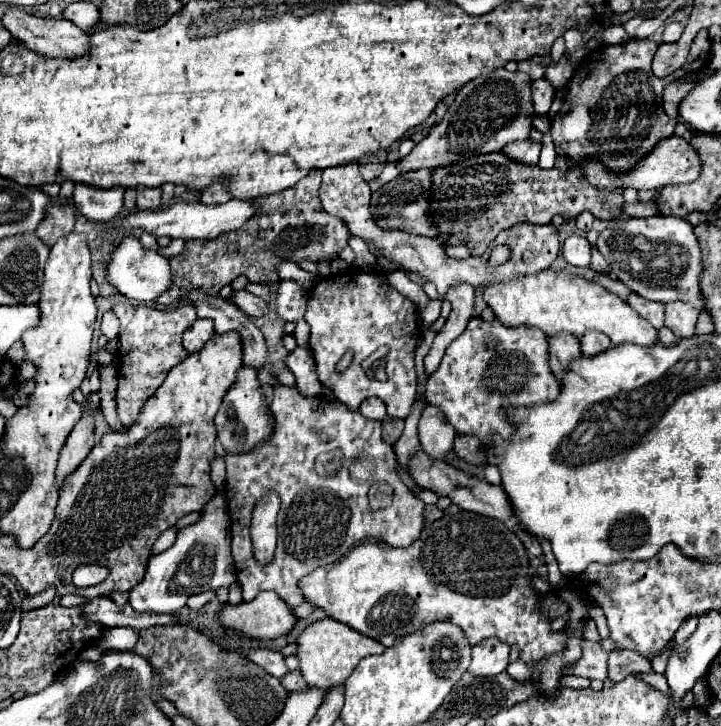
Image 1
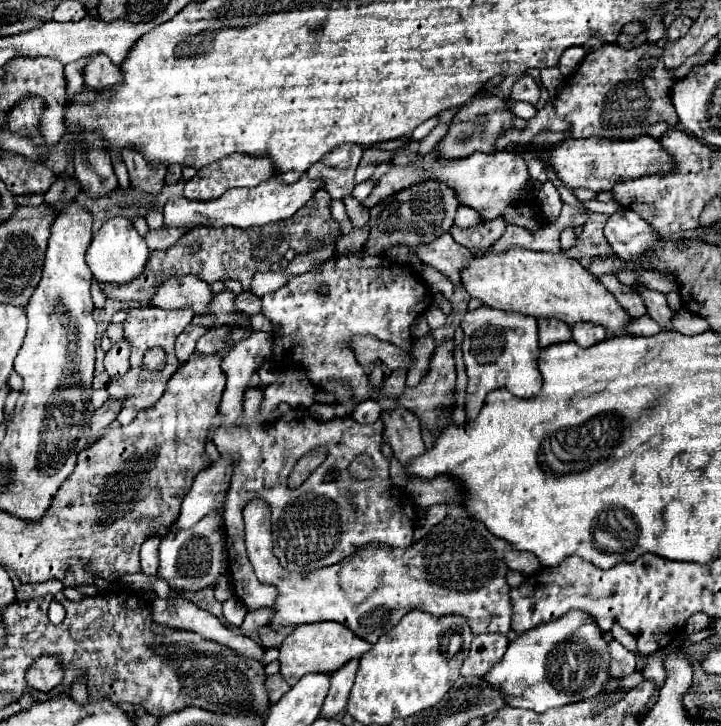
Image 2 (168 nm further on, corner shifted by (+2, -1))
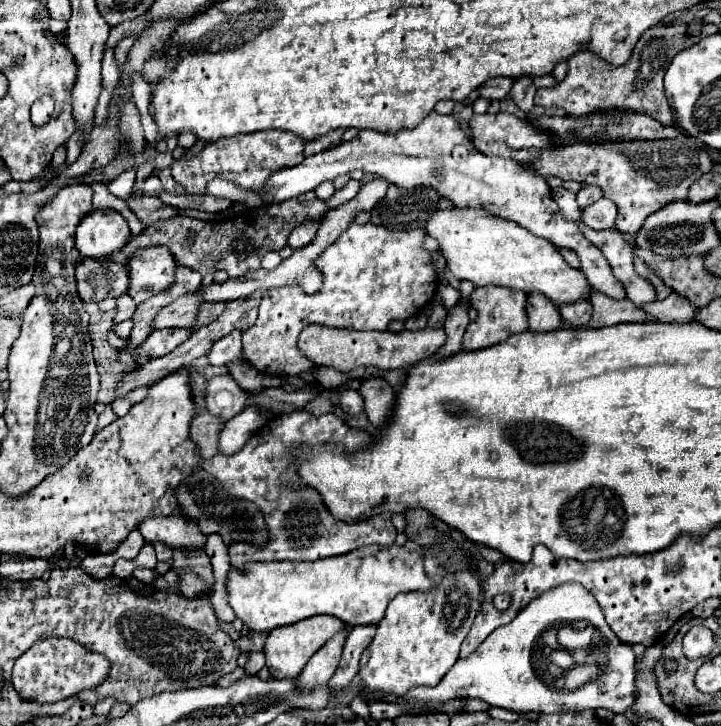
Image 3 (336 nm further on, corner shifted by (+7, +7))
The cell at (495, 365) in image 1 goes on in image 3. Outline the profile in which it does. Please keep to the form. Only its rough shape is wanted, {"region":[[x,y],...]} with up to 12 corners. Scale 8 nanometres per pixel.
{"region":[[477,287],[479,311],[463,337],[467,351],[527,329],[519,289]]}

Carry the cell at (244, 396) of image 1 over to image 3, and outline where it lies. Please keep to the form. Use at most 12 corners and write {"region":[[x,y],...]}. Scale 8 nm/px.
{"region":[[241,333],[217,339],[207,353],[211,365],[241,357]]}

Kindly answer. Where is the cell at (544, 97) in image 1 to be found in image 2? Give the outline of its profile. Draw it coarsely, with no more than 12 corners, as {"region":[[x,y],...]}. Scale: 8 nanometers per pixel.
{"region":[[530,75],[514,83],[512,101],[536,105],[540,87]]}

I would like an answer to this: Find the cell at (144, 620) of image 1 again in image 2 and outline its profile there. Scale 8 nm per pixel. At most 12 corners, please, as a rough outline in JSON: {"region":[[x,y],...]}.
{"region":[[184,595],[152,601],[158,625],[194,631],[246,659],[264,659],[262,645],[224,627]]}

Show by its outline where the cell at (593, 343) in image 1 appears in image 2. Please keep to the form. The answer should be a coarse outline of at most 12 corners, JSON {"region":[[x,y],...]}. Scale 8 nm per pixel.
{"region":[[578,323],[572,339],[580,347],[592,347],[606,339],[602,325]]}

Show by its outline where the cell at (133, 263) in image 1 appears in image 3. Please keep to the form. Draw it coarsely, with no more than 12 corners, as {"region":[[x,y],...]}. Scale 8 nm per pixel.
{"region":[[91,209],[75,231],[85,257],[109,255],[129,241],[115,209]]}

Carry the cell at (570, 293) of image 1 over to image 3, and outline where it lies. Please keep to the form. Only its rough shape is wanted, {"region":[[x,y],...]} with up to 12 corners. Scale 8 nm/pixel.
{"region":[[437,209],[427,233],[475,287],[587,299],[549,241],[485,209]]}

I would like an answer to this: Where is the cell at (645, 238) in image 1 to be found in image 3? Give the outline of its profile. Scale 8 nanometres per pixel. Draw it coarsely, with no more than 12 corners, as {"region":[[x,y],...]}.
{"region":[[595,201],[581,209],[581,221],[591,229],[613,227],[613,201]]}

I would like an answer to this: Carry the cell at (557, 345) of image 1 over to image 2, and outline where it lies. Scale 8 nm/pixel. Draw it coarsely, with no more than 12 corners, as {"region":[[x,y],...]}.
{"region":[[538,319],[540,347],[572,341],[572,329],[558,319]]}

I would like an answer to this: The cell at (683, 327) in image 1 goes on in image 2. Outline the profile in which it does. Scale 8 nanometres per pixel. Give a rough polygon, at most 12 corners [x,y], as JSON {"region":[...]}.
{"region":[[634,287],[642,293],[650,315],[662,329],[672,329],[678,311],[662,293]]}

